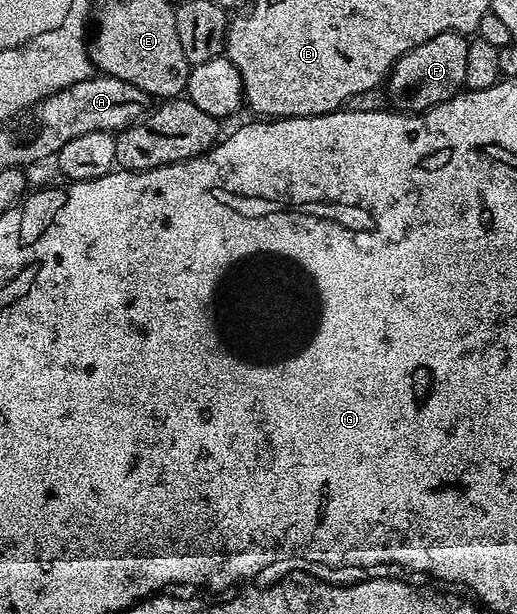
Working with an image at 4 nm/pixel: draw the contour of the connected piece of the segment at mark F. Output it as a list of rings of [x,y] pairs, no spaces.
[[[442,33],[398,57],[385,82],[385,90],[395,104],[392,106],[410,115],[426,113],[451,100],[464,88],[465,59],[469,55],[467,42],[462,33]]]

